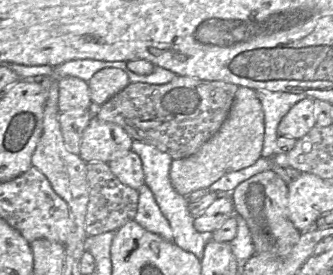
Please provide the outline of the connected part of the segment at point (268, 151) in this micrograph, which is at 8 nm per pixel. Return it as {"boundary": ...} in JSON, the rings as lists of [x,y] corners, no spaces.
{"boundary":[[[258,89],[256,94],[261,102],[264,113],[264,142],[261,156],[270,158],[276,154],[278,125],[298,101],[305,95],[287,92],[272,92],[267,89]]]}

